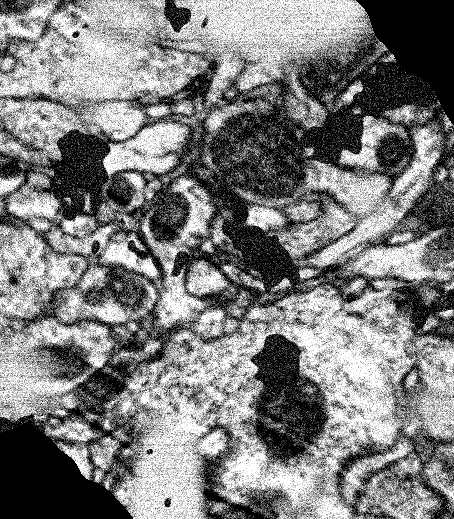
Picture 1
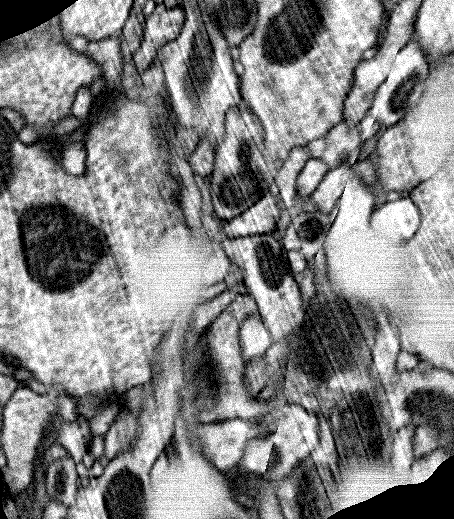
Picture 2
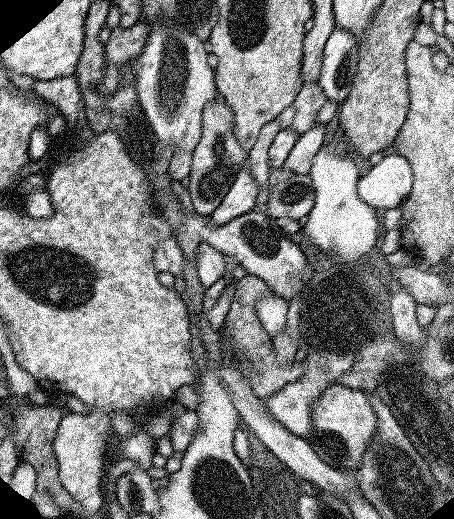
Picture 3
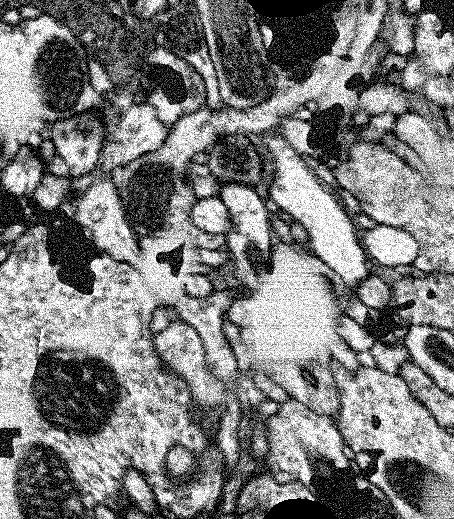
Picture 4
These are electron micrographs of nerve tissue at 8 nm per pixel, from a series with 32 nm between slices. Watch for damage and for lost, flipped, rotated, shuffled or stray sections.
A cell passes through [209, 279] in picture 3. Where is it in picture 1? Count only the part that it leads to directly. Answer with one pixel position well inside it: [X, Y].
[206, 278]

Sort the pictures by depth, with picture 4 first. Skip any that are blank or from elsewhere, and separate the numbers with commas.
4, 2, 3, 1

